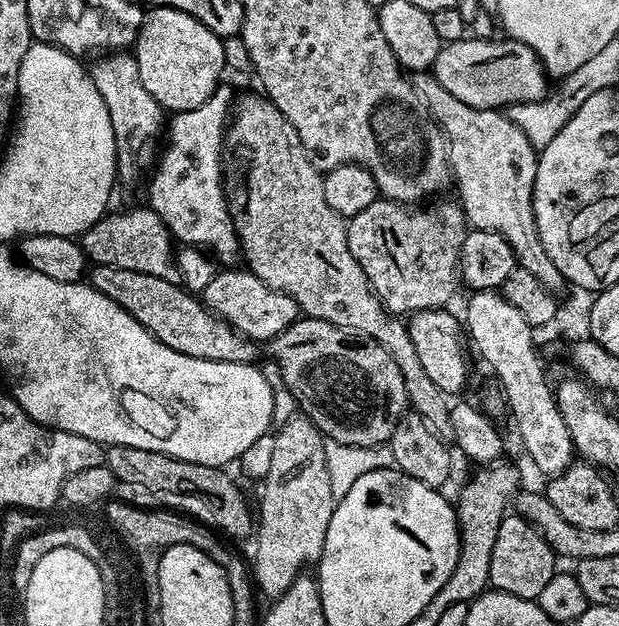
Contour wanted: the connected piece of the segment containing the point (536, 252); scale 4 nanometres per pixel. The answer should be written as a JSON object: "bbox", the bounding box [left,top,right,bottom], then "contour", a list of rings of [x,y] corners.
{"bbox":[410,71,568,293],"contour":[[[416,71],[410,76],[411,84],[427,112],[447,137],[447,158],[451,161],[451,173],[454,186],[459,186],[458,202],[463,208],[463,216],[474,230],[501,233],[505,241],[509,241],[509,249],[513,249],[515,262],[524,267],[545,289],[559,293],[562,287],[568,286],[567,278],[549,261],[545,253],[545,245],[541,245],[541,233],[537,233],[537,217],[533,213],[533,185],[537,177],[539,156],[537,148],[509,121],[509,117],[499,109],[477,109],[473,105],[465,105],[465,101],[457,101],[449,89],[438,83],[434,74],[426,71]]]}

